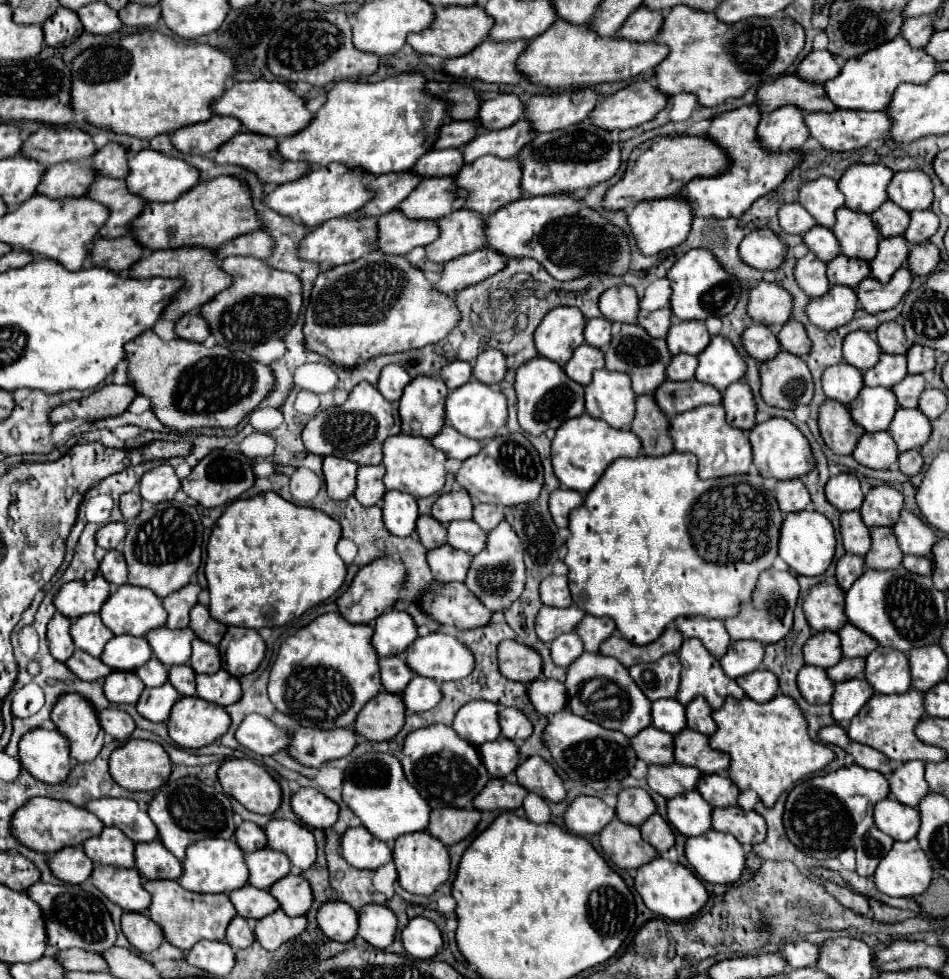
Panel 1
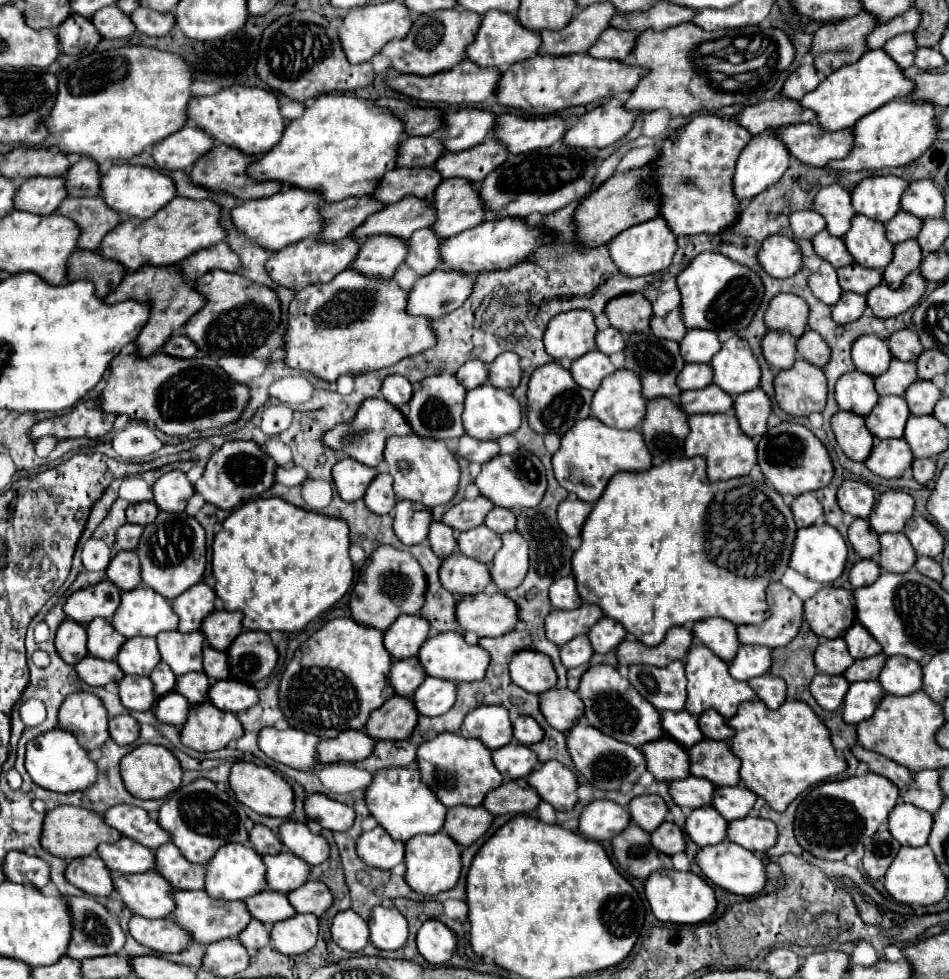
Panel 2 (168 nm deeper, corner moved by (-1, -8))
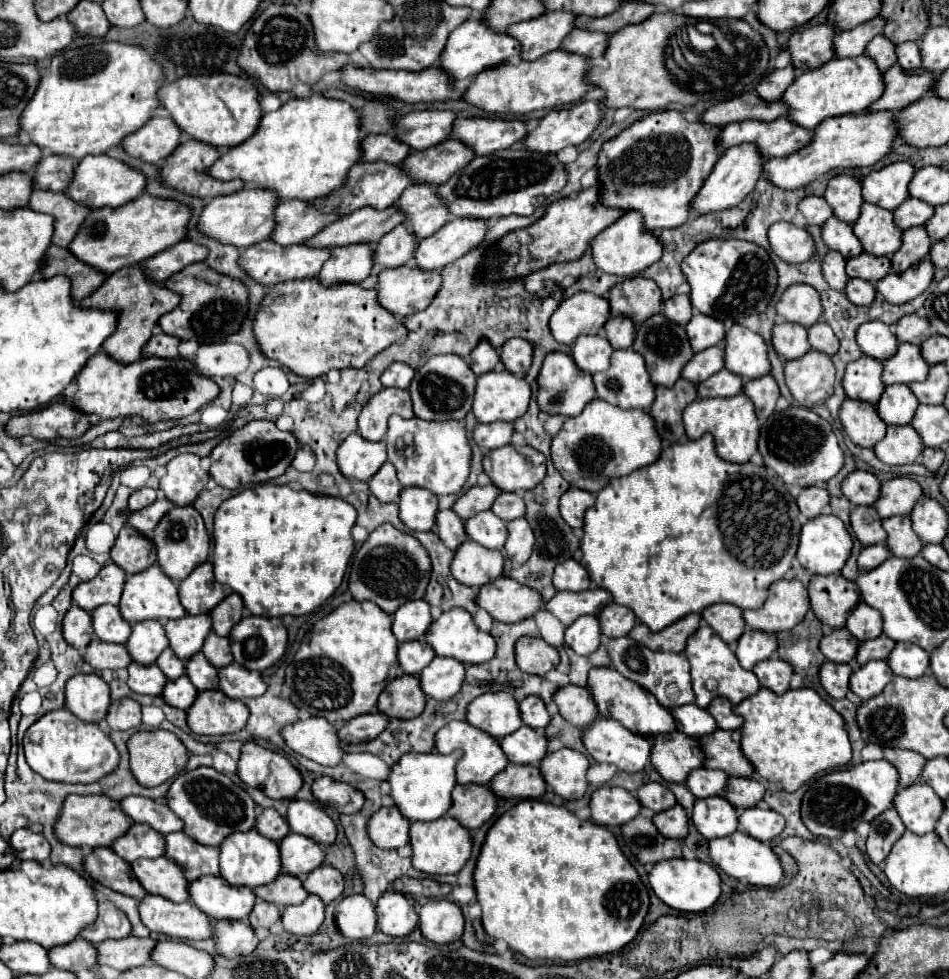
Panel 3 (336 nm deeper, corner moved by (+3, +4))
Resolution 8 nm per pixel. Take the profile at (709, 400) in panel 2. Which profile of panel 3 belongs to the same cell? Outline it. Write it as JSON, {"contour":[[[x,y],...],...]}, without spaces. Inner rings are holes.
{"contour":[[[720,370],[710,380],[698,384],[700,398],[716,398],[716,396],[736,396],[744,390],[744,380],[740,376],[732,376],[728,370]]]}

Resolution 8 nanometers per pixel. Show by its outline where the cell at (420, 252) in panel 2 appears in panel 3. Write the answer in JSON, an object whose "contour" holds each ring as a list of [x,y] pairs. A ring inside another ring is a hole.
{"contour":[[[398,224],[386,236],[382,236],[380,242],[374,246],[372,262],[384,268],[404,266],[412,260],[416,244],[418,244],[418,238],[412,236],[412,232],[404,228],[404,224]]]}

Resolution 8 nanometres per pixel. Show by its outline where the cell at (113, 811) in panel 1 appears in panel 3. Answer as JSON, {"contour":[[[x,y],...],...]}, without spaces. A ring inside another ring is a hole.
{"contour":[[[128,796],[120,804],[122,804],[122,810],[134,822],[146,822],[164,836],[170,832],[182,830],[180,826],[184,822],[164,802],[156,802],[152,798],[144,798],[144,796]]]}

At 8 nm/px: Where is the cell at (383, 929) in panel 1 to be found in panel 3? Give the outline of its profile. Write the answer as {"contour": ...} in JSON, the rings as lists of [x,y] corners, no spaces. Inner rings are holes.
{"contour":[[[386,890],[380,896],[376,904],[376,914],[378,914],[378,930],[390,936],[404,938],[418,924],[418,914],[414,910],[412,898],[396,890]]]}

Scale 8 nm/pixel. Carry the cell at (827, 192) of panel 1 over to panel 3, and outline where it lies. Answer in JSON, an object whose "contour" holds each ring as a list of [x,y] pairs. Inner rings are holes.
{"contour":[[[846,174],[834,176],[828,182],[824,198],[834,208],[834,216],[838,216],[840,220],[850,224],[858,220],[864,198],[862,198],[862,184],[856,178]]]}

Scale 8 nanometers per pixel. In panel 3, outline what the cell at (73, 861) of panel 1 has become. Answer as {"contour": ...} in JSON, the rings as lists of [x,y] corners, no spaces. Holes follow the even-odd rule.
{"contour":[[[102,846],[102,848],[92,850],[84,860],[84,868],[100,884],[104,884],[120,894],[132,896],[138,902],[148,894],[148,892],[144,892],[142,884],[136,880],[136,876],[132,876],[132,866],[126,860],[122,860],[120,856],[116,856],[112,852],[112,848]]]}

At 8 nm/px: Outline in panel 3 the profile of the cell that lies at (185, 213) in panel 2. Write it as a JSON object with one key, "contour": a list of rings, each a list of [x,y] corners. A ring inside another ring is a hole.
{"contour":[[[142,194],[120,208],[92,210],[86,216],[84,224],[80,224],[68,248],[72,248],[72,252],[76,252],[76,256],[84,260],[84,264],[92,264],[92,268],[100,268],[100,272],[112,274],[120,268],[140,264],[150,256],[162,252],[162,248],[184,240],[190,216],[192,210],[180,202]]]}

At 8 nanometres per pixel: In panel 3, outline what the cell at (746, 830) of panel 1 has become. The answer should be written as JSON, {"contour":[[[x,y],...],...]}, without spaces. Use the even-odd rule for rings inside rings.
{"contour":[[[758,806],[748,808],[740,814],[740,828],[756,840],[768,842],[784,830],[784,818],[774,810],[762,810]]]}

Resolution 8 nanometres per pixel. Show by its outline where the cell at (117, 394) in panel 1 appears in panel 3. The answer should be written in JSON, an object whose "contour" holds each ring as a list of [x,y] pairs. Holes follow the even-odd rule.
{"contour":[[[50,404],[48,408],[36,410],[36,412],[26,412],[20,416],[12,416],[6,424],[6,432],[12,438],[20,438],[20,436],[34,436],[36,440],[50,440],[50,438],[80,438],[86,430],[90,428],[88,424],[88,416],[76,408],[72,408],[70,404]]]}

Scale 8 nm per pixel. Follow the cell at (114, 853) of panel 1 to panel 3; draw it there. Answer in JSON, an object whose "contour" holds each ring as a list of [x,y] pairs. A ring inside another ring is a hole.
{"contour":[[[134,824],[128,834],[120,836],[112,850],[126,862],[136,862],[140,858],[160,858],[166,852],[166,840],[150,824]]]}

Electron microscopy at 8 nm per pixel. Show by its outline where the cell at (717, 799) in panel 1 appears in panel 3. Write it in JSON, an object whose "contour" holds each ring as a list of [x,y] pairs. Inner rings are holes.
{"contour":[[[730,778],[724,790],[724,798],[736,808],[746,810],[756,806],[764,798],[766,788],[754,778]]]}

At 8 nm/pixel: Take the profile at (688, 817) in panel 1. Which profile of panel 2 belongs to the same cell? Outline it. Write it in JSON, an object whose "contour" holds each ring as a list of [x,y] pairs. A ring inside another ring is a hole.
{"contour":[[[704,806],[704,808],[694,808],[688,814],[684,830],[690,836],[690,840],[694,840],[702,848],[724,840],[726,826],[728,822],[712,806]]]}

